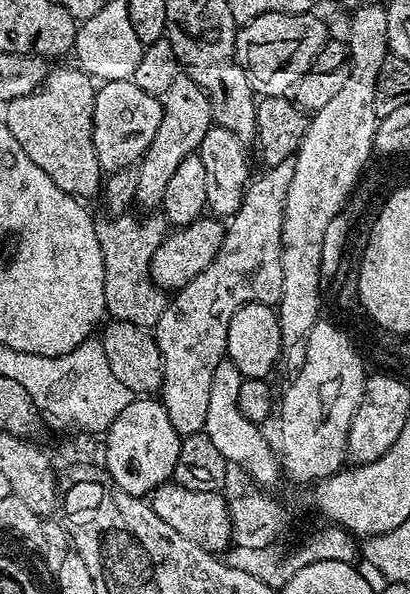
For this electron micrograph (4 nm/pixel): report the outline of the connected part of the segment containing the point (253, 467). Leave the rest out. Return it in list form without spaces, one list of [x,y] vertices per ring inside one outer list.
[[[226,358],[213,370],[213,386],[209,386],[209,410],[205,414],[203,432],[221,450],[228,465],[244,468],[259,484],[275,484],[281,480],[281,460],[276,449],[263,437],[264,429],[254,424],[239,409],[239,395],[245,377],[233,362]]]

